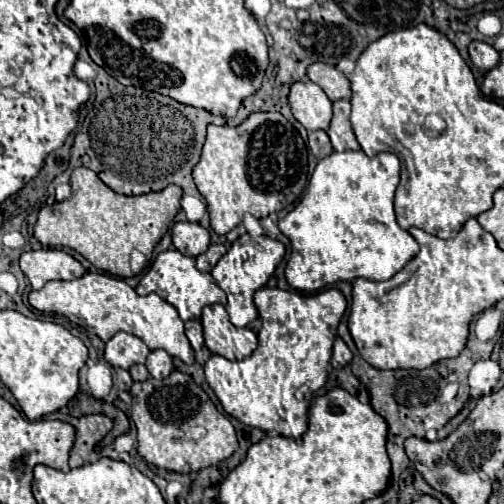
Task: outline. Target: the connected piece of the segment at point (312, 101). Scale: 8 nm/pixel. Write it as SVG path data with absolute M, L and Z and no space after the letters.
M307 76L291 86L289 106L307 130L327 130L331 122L331 100Z

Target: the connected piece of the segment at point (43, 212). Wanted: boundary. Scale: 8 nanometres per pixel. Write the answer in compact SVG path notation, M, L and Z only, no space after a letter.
M75 168L71 172L71 186L73 196L69 200L41 207L33 236L43 248L71 248L85 256L95 268L119 278L131 276L131 250L145 250L145 256L151 258L153 248L159 244L175 214L179 212L179 200L183 196L179 186L167 186L161 192L143 196L121 196L105 186L89 168Z

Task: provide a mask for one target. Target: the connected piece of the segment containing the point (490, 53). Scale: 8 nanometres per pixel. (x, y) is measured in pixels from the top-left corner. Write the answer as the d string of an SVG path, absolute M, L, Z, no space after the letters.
M471 42L469 44L469 58L473 66L481 72L489 72L499 64L499 52L487 42Z

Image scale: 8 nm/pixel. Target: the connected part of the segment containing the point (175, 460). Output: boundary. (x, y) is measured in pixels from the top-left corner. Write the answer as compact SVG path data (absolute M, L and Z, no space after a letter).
M173 370L169 378L145 380L131 386L131 420L137 426L137 452L159 468L171 472L199 472L227 460L237 448L237 436L231 422L215 408L209 396L191 376Z

